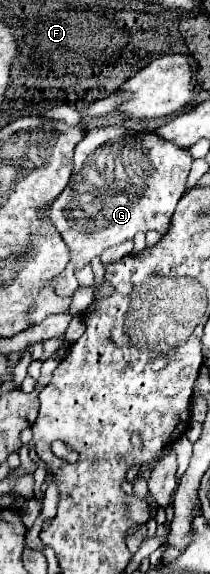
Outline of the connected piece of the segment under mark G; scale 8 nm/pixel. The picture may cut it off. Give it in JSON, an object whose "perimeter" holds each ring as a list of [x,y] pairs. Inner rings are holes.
{"perimeter":[[[97,126],[75,146],[73,162],[75,170],[67,188],[47,210],[71,254],[65,274],[49,282],[61,298],[73,296],[77,288],[75,272],[105,248],[121,244],[137,232],[159,230],[165,234],[169,230],[175,206],[185,194],[185,180],[193,158],[189,150],[177,148],[155,134],[133,134],[123,126]],[[79,188],[85,188],[81,190],[83,194],[79,194]]]}

